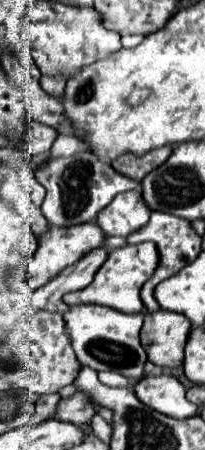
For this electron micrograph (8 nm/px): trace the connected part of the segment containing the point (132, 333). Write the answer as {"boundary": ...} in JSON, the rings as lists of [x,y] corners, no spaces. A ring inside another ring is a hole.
{"boundary":[[[79,304],[71,306],[65,314],[65,332],[71,340],[71,348],[77,354],[77,360],[83,366],[93,370],[113,370],[129,380],[137,380],[143,376],[143,366],[147,362],[147,354],[139,344],[139,330],[143,324],[143,312],[123,314],[109,306],[91,306]]]}

